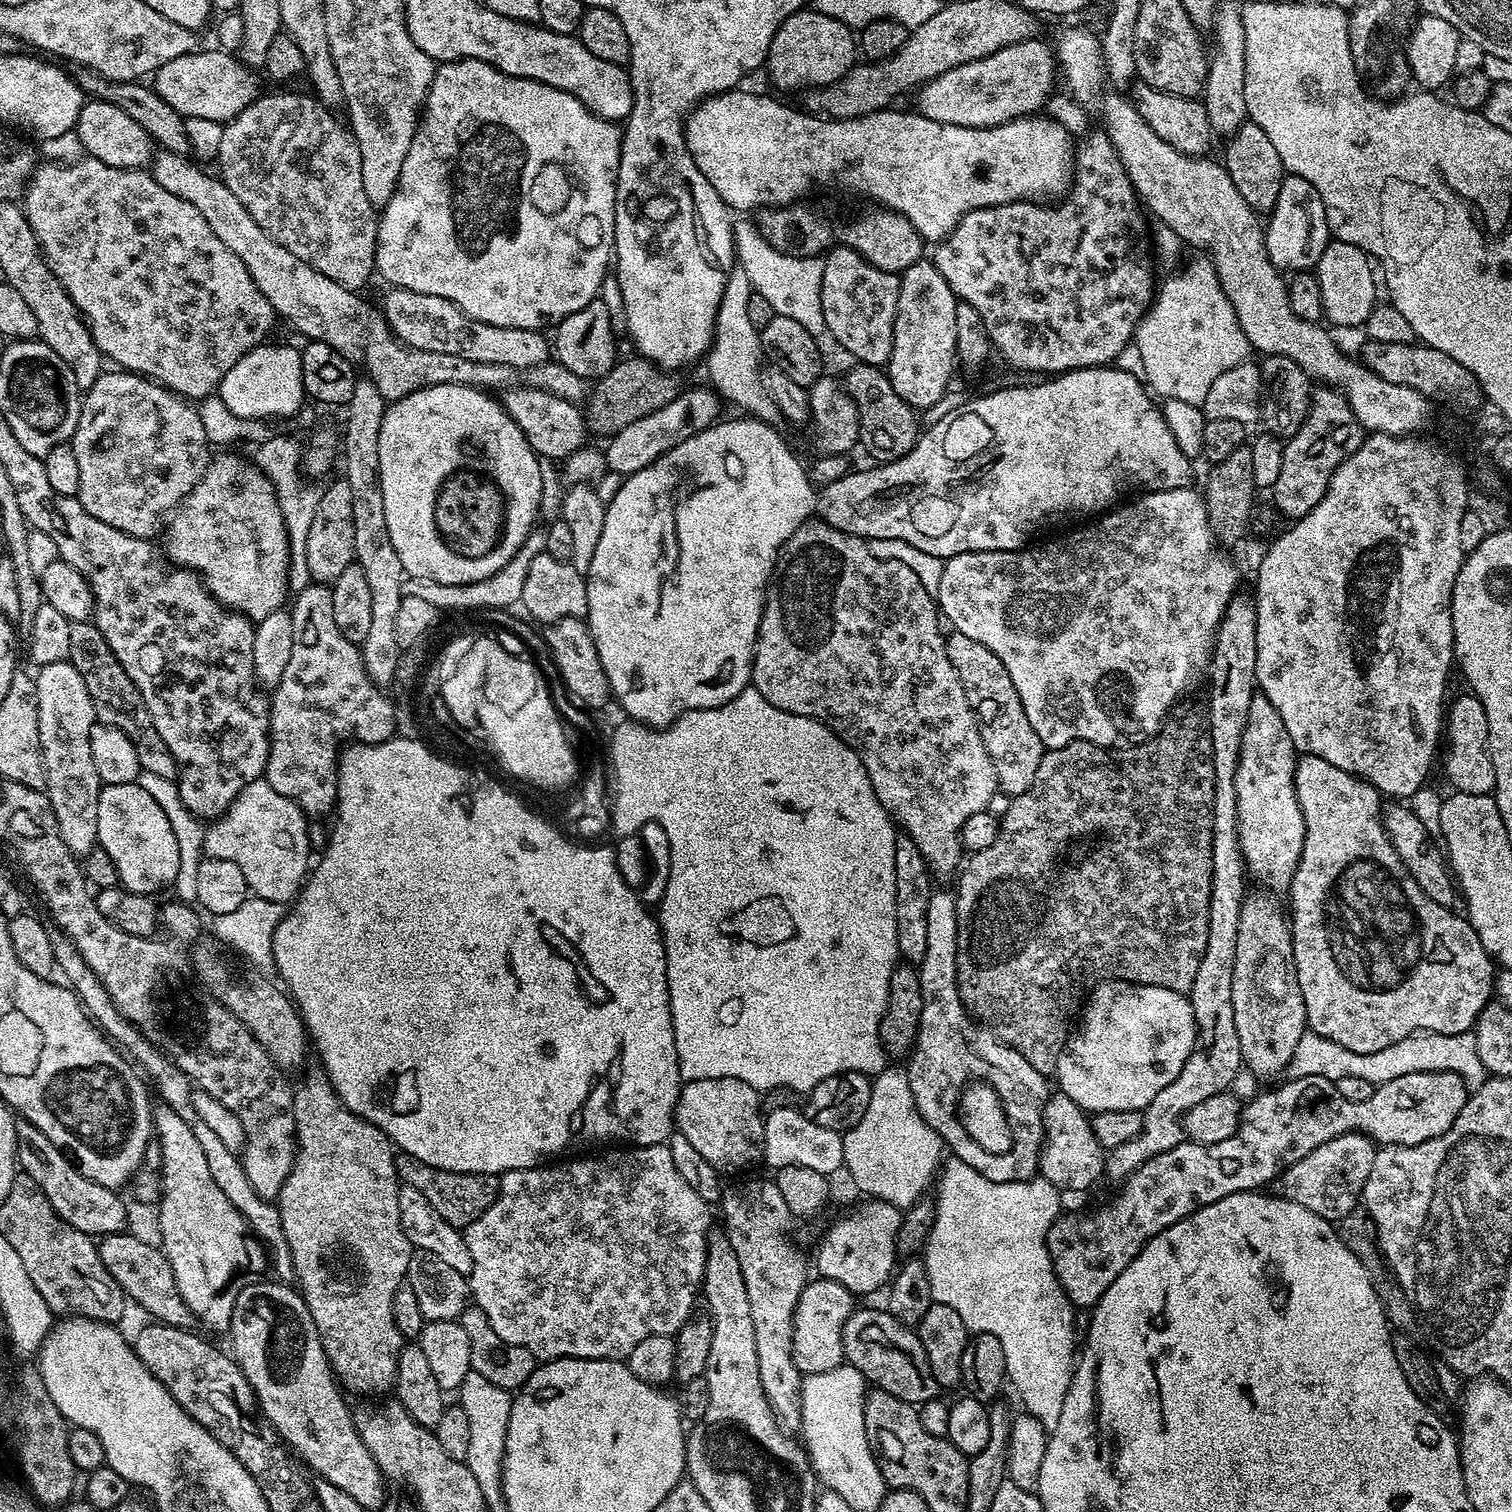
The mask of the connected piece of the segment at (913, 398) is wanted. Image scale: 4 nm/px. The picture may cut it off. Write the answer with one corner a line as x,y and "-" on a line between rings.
921,258
899,273
899,277
894,342
886,371
898,398
902,398
914,410
932,408
947,394
952,371
958,368
958,325
954,323
958,301
946,278
942,278
942,274
938,274
932,265
931,259

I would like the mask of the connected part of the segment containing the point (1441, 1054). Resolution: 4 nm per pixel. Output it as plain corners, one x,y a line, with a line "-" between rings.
1311,1030
1305,1031
1294,1049
1294,1058
1290,1058
1286,1076
1289,1080
1321,1076
1333,1082
1349,1076
1366,1078
1366,1082
1379,1086
1402,1074
1415,1072
1453,1072
1462,1078
1469,1093
1477,1092
1490,1076
1482,1066
1475,1031
1462,1034
1417,1032
1414,1036
1402,1038
1402,1042
1394,1042
1394,1046
1386,1046
1386,1050
1374,1050
1374,1054
1354,1054
1354,1050
1346,1050
1346,1046
1338,1046
1338,1042
1330,1042

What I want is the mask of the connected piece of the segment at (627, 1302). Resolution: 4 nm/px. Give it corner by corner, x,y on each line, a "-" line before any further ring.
667,1143
651,1144
645,1148
624,1146
619,1150
608,1151
612,1152
605,1156
588,1156
585,1160
552,1164
549,1168
537,1166
503,1173
499,1177
500,1193
490,1210
474,1218
474,1222
470,1222
462,1232
464,1245
468,1247
468,1257
472,1259
472,1270
467,1273
466,1279
475,1307
482,1309
486,1318
490,1318
490,1326
494,1326
498,1338
502,1338
507,1344
530,1350
530,1354
534,1354
540,1362
559,1360
561,1356
583,1360
627,1361
630,1350
634,1350
634,1346
638,1346
638,1342
645,1338
675,1337
679,1329
689,1323
696,1296
698,1300
702,1292
708,1229
714,1224
713,1209
692,1187
686,1186
686,1178
678,1174
678,1166
674,1166
674,1158
670,1158

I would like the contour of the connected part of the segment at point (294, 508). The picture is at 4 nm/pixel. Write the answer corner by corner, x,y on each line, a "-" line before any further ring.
278,435
274,438
270,438
270,440
266,440
262,444
257,445
256,451
258,451
258,452
257,452
256,456
254,455
254,462
255,462
256,466
259,468
259,470
265,476
267,476
268,480
271,481
271,483
273,485
275,485
275,487
278,489
277,496
279,498
279,508
282,510
283,520
286,522
288,545
290,546
290,554
291,554
290,562
288,563
288,586
289,586
289,589
293,593
301,592
302,589
305,589
306,586
308,586
312,582
311,576
309,574
309,567
308,567
307,561
306,561
306,541
310,534
311,523
314,520
314,511
317,510
317,502
319,500
319,491
317,489
315,489
315,490
284,490
284,488
290,488
290,487
296,485
298,482
298,474
301,475
301,472
302,472
301,468
302,468
303,451
302,451
301,444
299,445
296,441
298,441
298,440
293,435
288,435
288,436

